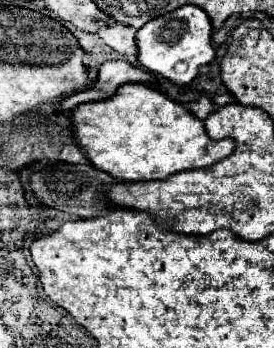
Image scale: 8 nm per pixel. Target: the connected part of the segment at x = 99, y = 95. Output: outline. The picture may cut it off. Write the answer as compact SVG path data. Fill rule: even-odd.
M105 61L99 67L99 79L97 83L81 93L75 93L71 97L67 97L59 109L61 111L71 111L75 107L79 107L81 103L91 103L91 101L105 101L111 99L117 89L125 83L145 83L145 85L157 85L157 79L143 71L141 67L135 67L127 61Z

